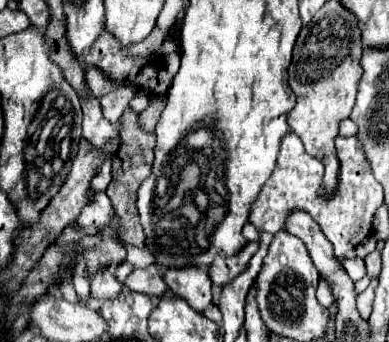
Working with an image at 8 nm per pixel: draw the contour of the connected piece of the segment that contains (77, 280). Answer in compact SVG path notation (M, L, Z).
M83 274L83 276L75 276L73 278L73 286L75 286L75 292L81 300L87 300L89 298L89 276Z

